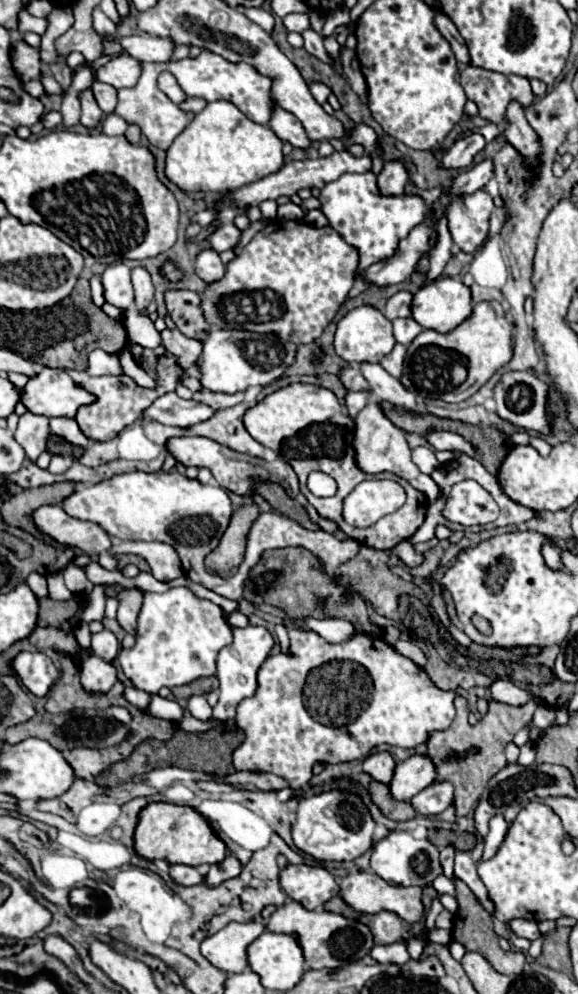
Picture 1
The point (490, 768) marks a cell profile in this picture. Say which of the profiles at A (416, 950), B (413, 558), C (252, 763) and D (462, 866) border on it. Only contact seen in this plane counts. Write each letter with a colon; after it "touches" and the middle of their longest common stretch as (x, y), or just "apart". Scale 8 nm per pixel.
A: apart
B: apart
C: touches (448, 726)
D: apart

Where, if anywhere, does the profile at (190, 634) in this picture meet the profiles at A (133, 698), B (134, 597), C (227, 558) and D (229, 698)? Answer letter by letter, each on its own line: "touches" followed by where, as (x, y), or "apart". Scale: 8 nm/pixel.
A: touches (142, 689)
B: touches (138, 614)
C: apart
D: touches (221, 650)

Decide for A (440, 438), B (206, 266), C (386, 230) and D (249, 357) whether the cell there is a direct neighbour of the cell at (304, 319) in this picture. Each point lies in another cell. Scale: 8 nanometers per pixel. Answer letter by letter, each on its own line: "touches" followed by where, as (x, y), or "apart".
A: apart
B: touches (219, 279)
C: touches (348, 243)
D: touches (256, 332)

